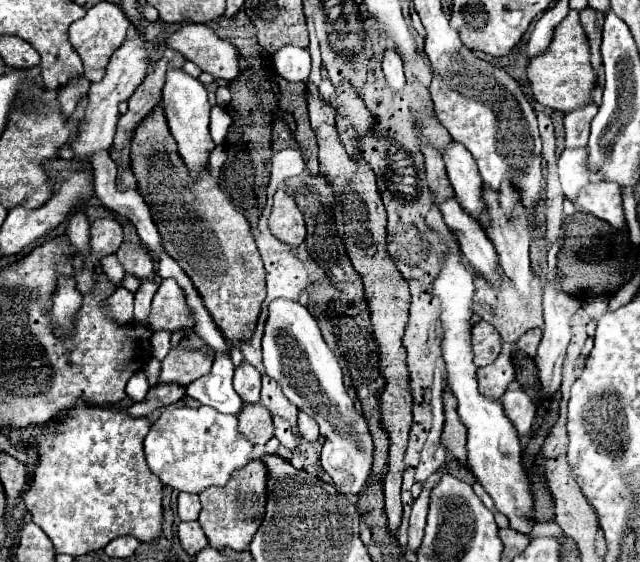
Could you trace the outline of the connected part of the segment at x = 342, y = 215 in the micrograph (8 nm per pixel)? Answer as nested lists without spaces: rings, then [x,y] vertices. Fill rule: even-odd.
[[[307,82],[307,100],[309,100],[309,118],[311,128],[317,134],[319,144],[319,164],[321,172],[329,178],[335,196],[339,200],[335,208],[335,224],[337,232],[345,242],[347,254],[351,258],[353,268],[363,280],[365,300],[371,312],[371,326],[377,342],[377,356],[379,356],[379,372],[383,372],[385,388],[381,392],[381,424],[383,430],[389,436],[389,458],[387,458],[387,474],[385,474],[385,512],[389,518],[389,530],[391,534],[397,532],[401,524],[401,480],[405,472],[403,456],[407,450],[409,430],[413,424],[413,412],[411,412],[411,386],[409,386],[409,372],[405,362],[405,348],[403,348],[403,332],[407,328],[409,320],[409,284],[403,280],[403,276],[397,272],[395,262],[391,256],[387,256],[387,212],[383,206],[383,200],[377,190],[375,174],[371,166],[365,160],[351,160],[345,146],[341,144],[339,132],[335,128],[335,110],[319,98],[319,92],[315,84]]]

